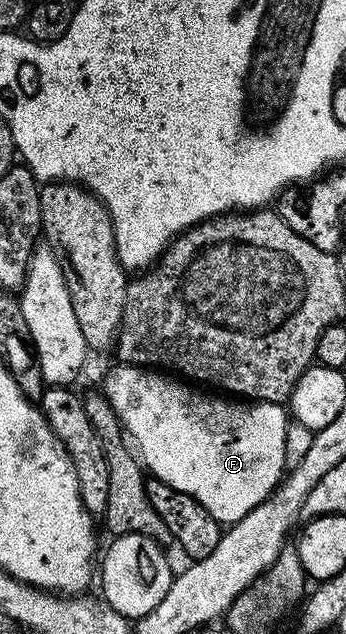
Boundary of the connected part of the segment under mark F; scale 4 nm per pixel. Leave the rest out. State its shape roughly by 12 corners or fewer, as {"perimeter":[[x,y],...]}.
{"perimeter":[[116,365],[143,466],[221,525],[284,479],[290,415]]}

